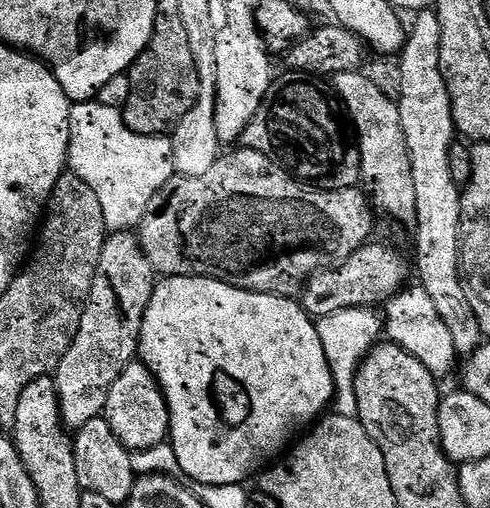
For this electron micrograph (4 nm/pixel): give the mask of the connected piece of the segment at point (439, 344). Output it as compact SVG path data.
M418 284L408 285L395 297L390 298L385 304L385 310L386 337L405 348L409 356L417 356L417 360L421 360L421 364L429 368L429 372L436 380L443 380L443 377L454 368L457 355L453 336L449 333L445 320L441 320L441 315L437 313L437 307L433 304L429 292L425 292Z

